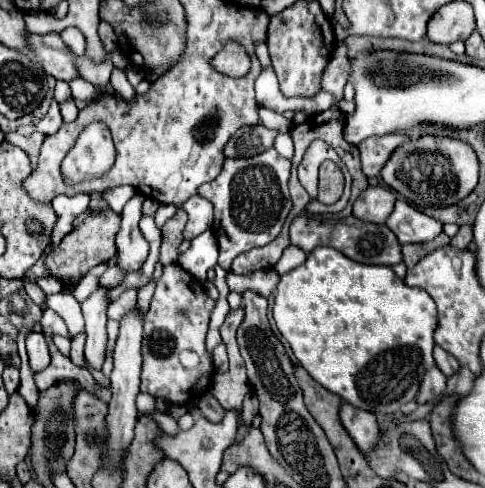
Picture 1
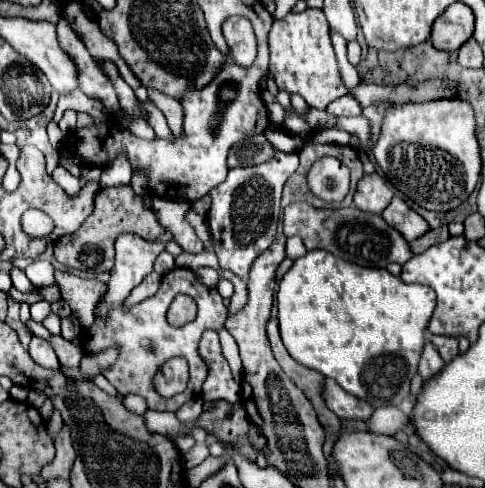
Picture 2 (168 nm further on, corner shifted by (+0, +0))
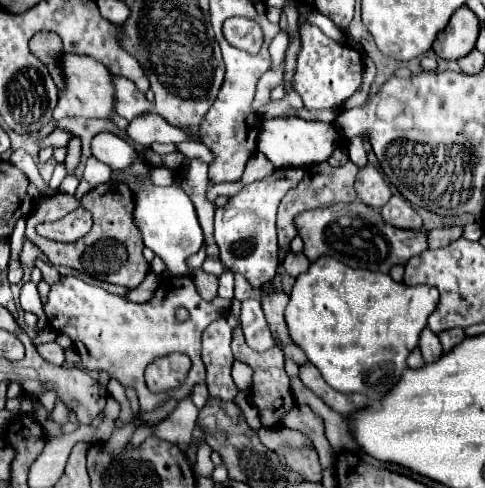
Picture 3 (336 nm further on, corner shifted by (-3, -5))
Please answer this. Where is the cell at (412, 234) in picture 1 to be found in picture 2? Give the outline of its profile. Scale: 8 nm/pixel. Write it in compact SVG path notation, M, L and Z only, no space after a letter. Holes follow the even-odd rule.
M397 196L391 200L391 204L383 210L381 216L389 226L399 230L407 242L411 242L413 238L419 238L421 234L425 234L425 230L429 230L427 222Z

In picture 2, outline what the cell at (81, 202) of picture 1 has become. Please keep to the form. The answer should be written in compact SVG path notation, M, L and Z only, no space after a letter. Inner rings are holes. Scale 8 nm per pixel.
M57 166L51 174L51 178L69 194L69 196L75 196L79 190L81 190L81 184L79 184L79 178L75 178L73 174L69 174L65 168Z

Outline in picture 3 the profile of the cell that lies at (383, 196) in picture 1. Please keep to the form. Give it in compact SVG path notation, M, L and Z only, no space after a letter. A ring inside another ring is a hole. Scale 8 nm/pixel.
M370 163L360 169L354 187L356 187L360 201L374 209L382 209L388 203L388 199L392 197L392 191L390 191L388 183L384 181L382 173Z

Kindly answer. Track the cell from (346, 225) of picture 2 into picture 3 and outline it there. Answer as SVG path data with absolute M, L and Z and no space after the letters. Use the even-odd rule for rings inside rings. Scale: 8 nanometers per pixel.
M362 201L304 211L296 215L296 229L304 241L304 255L310 261L316 261L320 255L330 255L350 267L378 273L388 273L392 265L406 265L412 257L426 251L426 231L396 229L382 219L378 209L368 207Z

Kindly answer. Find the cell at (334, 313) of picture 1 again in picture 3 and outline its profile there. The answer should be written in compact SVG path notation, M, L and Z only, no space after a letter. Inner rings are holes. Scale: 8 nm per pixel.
M322 255L306 273L302 273L292 291L286 307L286 325L292 341L306 353L308 361L320 369L322 377L342 393L364 393L376 403L382 399L406 371L406 359L416 349L420 331L426 327L428 317L438 307L438 291L430 285L408 287L396 283L390 275L372 273L368 269L352 269L334 257Z

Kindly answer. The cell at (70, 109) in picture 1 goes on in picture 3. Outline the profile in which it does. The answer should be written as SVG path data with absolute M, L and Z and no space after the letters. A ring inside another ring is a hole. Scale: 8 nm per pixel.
M54 129L44 141L42 141L42 147L46 145L52 145L52 147L66 147L68 145L68 139L72 139L72 133L68 129Z

